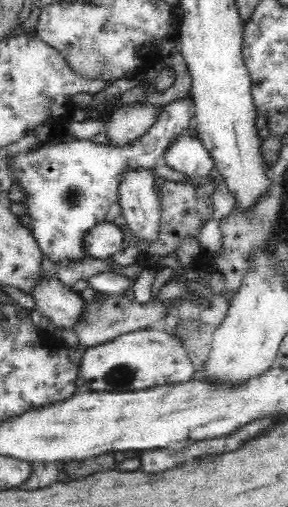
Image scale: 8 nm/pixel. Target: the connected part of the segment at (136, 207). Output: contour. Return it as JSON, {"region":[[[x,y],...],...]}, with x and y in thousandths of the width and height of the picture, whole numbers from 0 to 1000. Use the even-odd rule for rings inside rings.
{"region":[[[451,331],[410,371],[434,450],[458,454],[462,467],[493,469],[510,479],[549,467],[556,446],[559,410],[535,357],[542,349],[521,333]]]}

